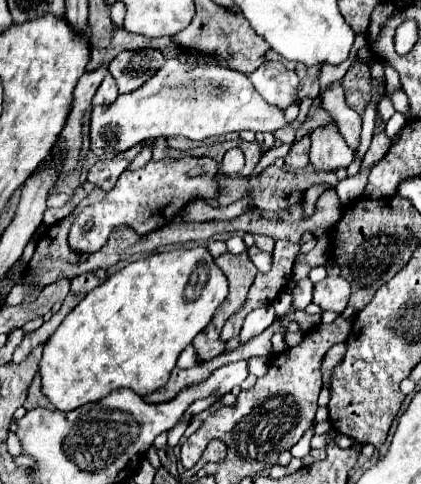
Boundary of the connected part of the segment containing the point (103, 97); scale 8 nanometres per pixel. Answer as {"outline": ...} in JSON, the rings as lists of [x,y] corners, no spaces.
{"outline":[[[107,74],[105,80],[101,82],[101,86],[99,86],[95,98],[93,98],[93,104],[95,104],[95,106],[97,106],[97,104],[111,104],[111,102],[115,102],[117,96],[119,96],[117,84],[113,82],[113,76]]]}

